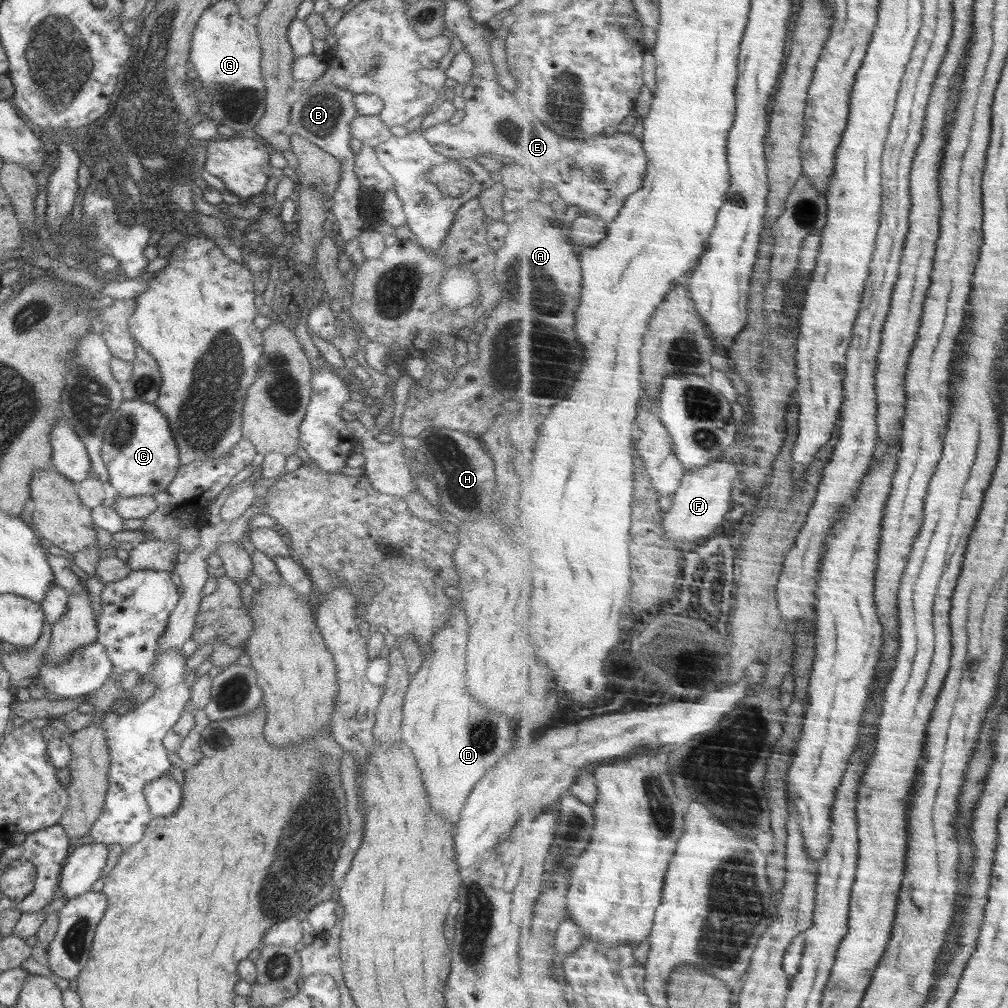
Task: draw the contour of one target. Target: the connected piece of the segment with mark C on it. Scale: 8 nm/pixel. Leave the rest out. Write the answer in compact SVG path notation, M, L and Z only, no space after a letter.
M123 399L104 431L101 457L107 468L108 483L125 497L159 493L172 482L181 464L165 414L155 403L142 399Z

